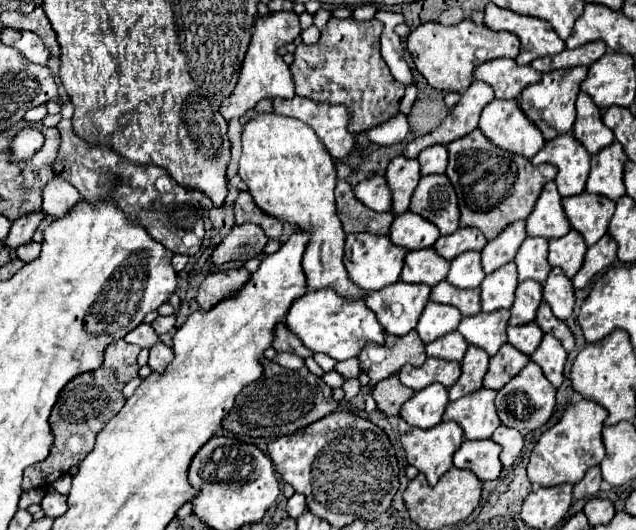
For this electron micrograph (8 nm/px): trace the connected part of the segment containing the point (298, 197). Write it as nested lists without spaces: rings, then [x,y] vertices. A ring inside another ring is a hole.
[[[278,114],[254,116],[242,130],[238,174],[248,184],[248,190],[262,212],[312,234],[312,240],[308,240],[308,248],[302,256],[302,268],[310,290],[334,288],[334,292],[350,300],[366,296],[362,288],[356,288],[352,280],[348,280],[348,272],[342,264],[346,234],[334,204],[334,160],[308,124]]]

